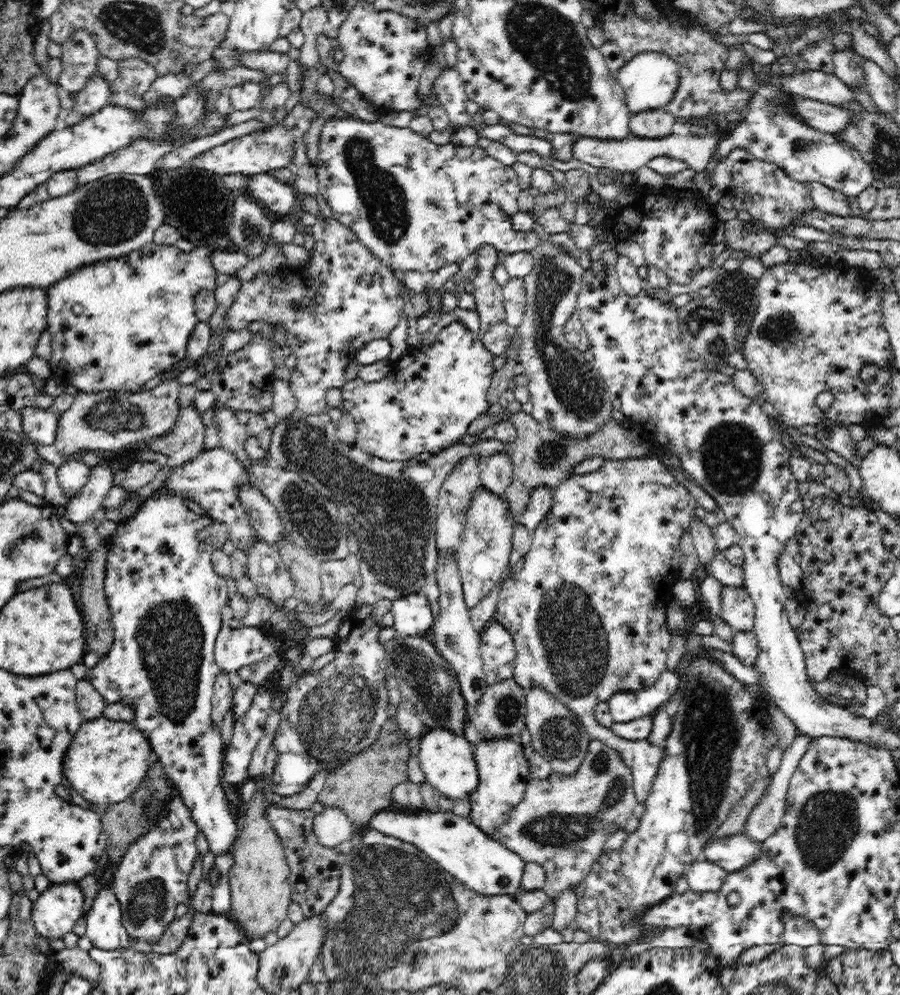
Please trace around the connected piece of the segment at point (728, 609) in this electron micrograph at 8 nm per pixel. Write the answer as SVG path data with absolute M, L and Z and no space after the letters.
M723 586L719 617L736 628L737 632L750 632L754 628L755 606L743 588Z

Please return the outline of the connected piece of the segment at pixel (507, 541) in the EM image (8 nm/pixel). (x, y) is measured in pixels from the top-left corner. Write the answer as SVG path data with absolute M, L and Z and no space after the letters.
M485 488L476 492L466 514L464 534L456 556L463 599L468 611L472 610L480 599L488 596L492 586L509 568L508 555L512 546L514 525L502 496L494 496Z

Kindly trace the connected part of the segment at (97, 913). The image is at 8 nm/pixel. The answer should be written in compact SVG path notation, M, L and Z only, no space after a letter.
M110 887L100 888L86 914L85 935L94 947L106 952L132 947L130 937L123 927L118 899L113 892Z

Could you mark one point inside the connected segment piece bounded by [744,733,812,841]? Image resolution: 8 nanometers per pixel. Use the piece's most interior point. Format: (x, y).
(766, 817)

